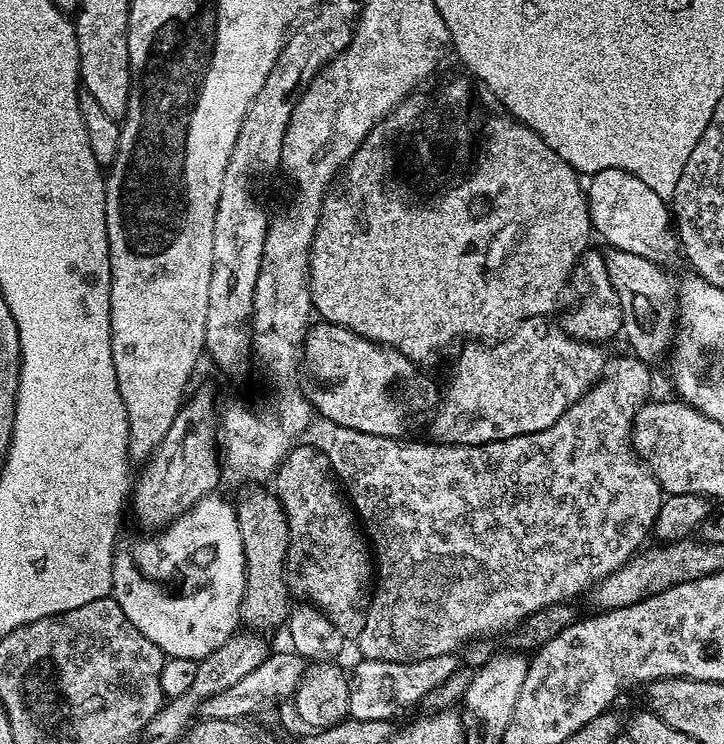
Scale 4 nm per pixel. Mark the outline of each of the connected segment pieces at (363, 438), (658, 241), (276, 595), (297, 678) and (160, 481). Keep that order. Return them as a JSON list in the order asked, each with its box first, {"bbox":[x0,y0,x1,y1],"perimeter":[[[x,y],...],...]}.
[{"bbox":[326,354,665,664],"perimeter":[[[625,354],[620,356],[614,362],[607,365],[606,371],[600,377],[600,381],[595,384],[591,390],[582,398],[578,398],[578,402],[574,402],[562,414],[562,418],[558,418],[558,422],[554,422],[554,426],[550,426],[546,430],[538,430],[534,434],[522,434],[514,438],[506,438],[505,440],[495,440],[494,442],[486,442],[485,444],[438,444],[435,442],[427,442],[428,444],[410,444],[406,440],[396,440],[392,436],[375,436],[374,434],[366,434],[351,428],[333,427],[332,441],[326,444],[326,451],[330,462],[332,463],[332,471],[336,473],[337,481],[342,485],[343,491],[346,493],[347,499],[350,501],[359,523],[362,525],[367,539],[370,541],[371,551],[374,553],[374,591],[372,593],[372,603],[366,614],[366,626],[363,627],[358,643],[360,643],[359,655],[366,660],[381,660],[382,662],[398,662],[399,664],[409,664],[415,660],[425,660],[426,658],[438,658],[439,656],[450,656],[459,653],[461,649],[472,643],[472,641],[481,638],[495,638],[499,632],[504,632],[507,628],[514,629],[520,626],[528,616],[536,611],[542,610],[544,607],[554,606],[555,604],[563,604],[565,602],[575,601],[575,596],[583,597],[593,585],[599,583],[600,580],[606,578],[612,571],[622,567],[632,556],[640,552],[644,539],[649,538],[653,531],[656,519],[658,518],[659,508],[665,500],[665,493],[662,491],[660,484],[651,472],[640,462],[639,456],[632,448],[632,423],[634,422],[638,410],[643,404],[649,403],[650,395],[648,391],[652,388],[652,371],[649,365],[643,360],[639,360],[637,356]]]},{"bbox":[586,167,681,272],"perimeter":[[[611,167],[589,177],[586,186],[588,213],[593,231],[611,248],[639,254],[667,272],[674,272],[681,260],[679,239],[672,231],[672,212],[667,201],[659,198],[637,175]]]},{"bbox":[234,488,290,630],"perimeter":[[[262,488],[252,489],[254,490],[247,494],[244,502],[237,501],[234,506],[244,547],[244,597],[240,607],[240,619],[249,629],[265,630],[264,628],[272,628],[275,624],[283,625],[289,618],[290,591],[285,580],[289,523],[286,522],[285,511],[282,510],[280,500],[277,499],[275,493],[258,490]]]},{"bbox":[199,650,306,720],"perimeter":[[[293,650],[287,652],[273,651],[264,659],[257,668],[250,670],[246,678],[222,694],[214,694],[214,698],[206,698],[206,702],[200,704],[199,715],[205,720],[244,720],[252,718],[255,712],[264,712],[267,708],[275,706],[279,700],[286,701],[296,693],[296,687],[302,682],[306,667],[306,660],[303,656]]]},{"bbox":[130,388,222,534],"perimeter":[[[200,388],[185,399],[170,430],[143,461],[130,492],[130,512],[148,534],[155,534],[175,522],[199,500],[215,493],[222,483],[221,450],[218,447],[218,405],[208,388]]]}]

